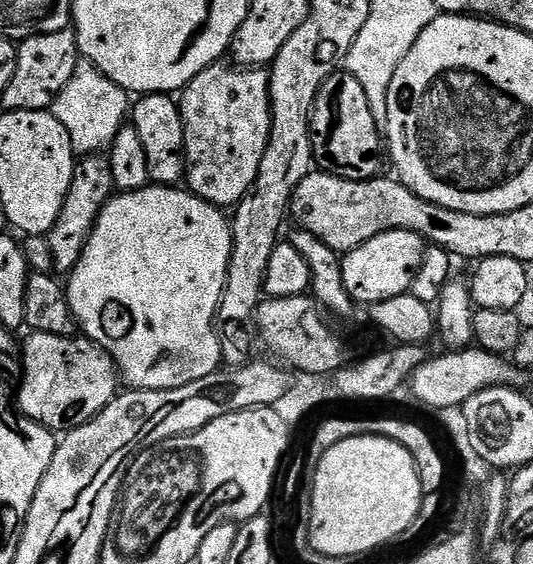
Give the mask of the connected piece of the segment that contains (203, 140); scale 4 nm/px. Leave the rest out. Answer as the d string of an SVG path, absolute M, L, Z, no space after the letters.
M230 62L208 66L182 89L178 109L184 126L185 187L217 208L226 210L237 206L253 189L260 158L270 137L272 118L267 69L244 68Z

